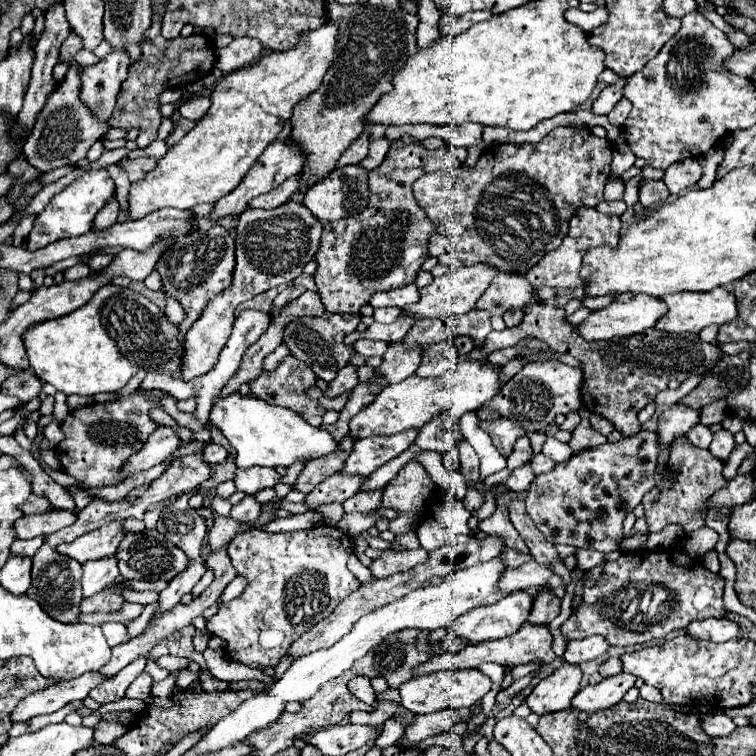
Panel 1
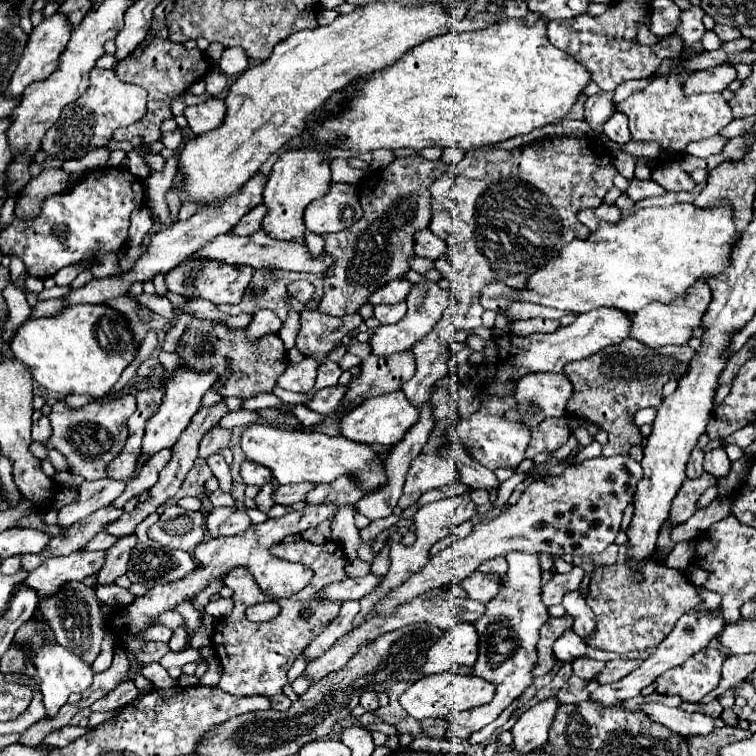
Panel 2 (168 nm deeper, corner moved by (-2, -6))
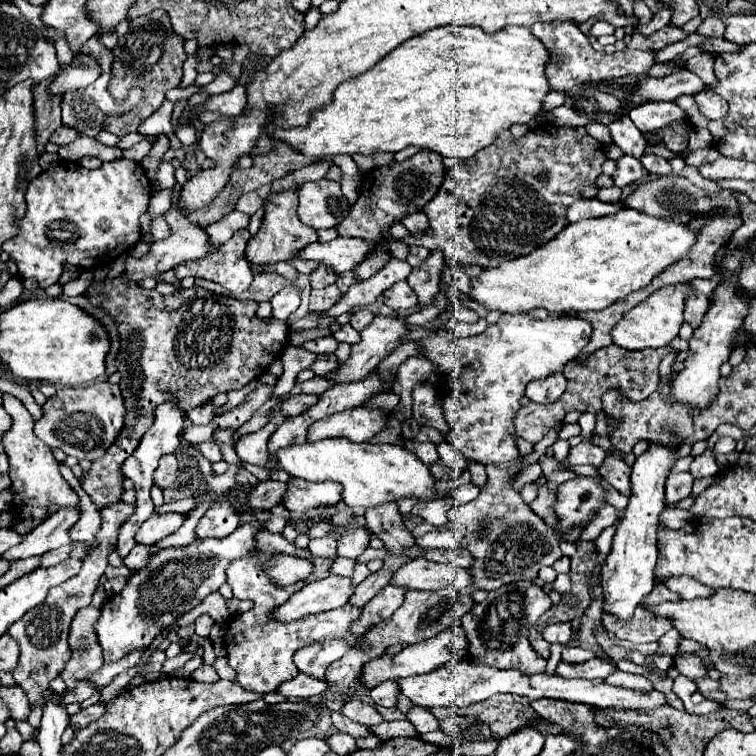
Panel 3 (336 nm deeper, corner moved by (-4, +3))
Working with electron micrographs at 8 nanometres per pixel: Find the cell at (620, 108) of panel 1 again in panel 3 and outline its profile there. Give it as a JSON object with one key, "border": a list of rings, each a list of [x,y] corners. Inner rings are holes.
{"border":[[[622,115],[618,117],[616,121],[612,121],[608,125],[610,129],[610,135],[614,139],[614,143],[626,153],[626,155],[632,155],[636,159],[640,159],[644,153],[646,153],[646,139],[642,135],[642,131],[630,121],[628,115]]]}

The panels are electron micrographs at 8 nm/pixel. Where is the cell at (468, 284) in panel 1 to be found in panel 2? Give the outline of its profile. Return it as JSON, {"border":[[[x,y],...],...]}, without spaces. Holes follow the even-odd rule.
{"border":[[[422,282],[422,284],[414,284],[412,290],[408,292],[408,312],[406,316],[396,322],[396,324],[390,324],[390,326],[378,326],[374,330],[374,334],[370,336],[370,350],[374,356],[382,358],[382,356],[390,356],[390,354],[396,354],[396,352],[404,352],[404,350],[410,350],[418,340],[422,340],[434,326],[436,322],[440,320],[440,314],[446,310],[448,306],[448,290],[442,290],[436,282]]]}

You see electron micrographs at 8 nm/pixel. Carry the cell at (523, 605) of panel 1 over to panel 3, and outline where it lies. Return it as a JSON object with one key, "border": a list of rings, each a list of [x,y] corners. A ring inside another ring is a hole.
{"border":[[[454,625],[450,629],[444,629],[442,633],[438,633],[436,637],[428,639],[428,641],[422,641],[422,643],[416,643],[416,645],[410,645],[410,647],[404,647],[394,659],[390,659],[388,655],[382,655],[374,661],[368,661],[362,669],[362,675],[360,675],[360,681],[372,689],[374,685],[380,685],[382,681],[392,681],[392,679],[402,679],[402,677],[414,677],[414,675],[426,675],[438,667],[442,667],[444,663],[452,661],[452,659],[460,659],[468,653],[468,641],[466,641],[466,633],[462,633],[462,625]]]}

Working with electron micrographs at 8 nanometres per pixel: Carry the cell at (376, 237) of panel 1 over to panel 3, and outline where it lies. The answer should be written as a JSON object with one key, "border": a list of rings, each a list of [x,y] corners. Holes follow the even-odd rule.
{"border":[[[420,151],[402,163],[392,161],[388,165],[376,167],[364,175],[358,201],[352,205],[346,221],[342,221],[336,227],[340,237],[358,237],[358,239],[364,239],[366,243],[370,243],[370,247],[372,247],[366,261],[362,261],[362,265],[354,267],[354,275],[358,281],[364,281],[370,275],[378,273],[378,269],[382,269],[382,265],[386,265],[386,261],[392,259],[392,253],[386,249],[388,229],[394,223],[402,221],[406,215],[422,211],[436,195],[438,187],[444,181],[444,175],[446,175],[446,167],[442,163],[442,155],[430,153],[430,151]]]}

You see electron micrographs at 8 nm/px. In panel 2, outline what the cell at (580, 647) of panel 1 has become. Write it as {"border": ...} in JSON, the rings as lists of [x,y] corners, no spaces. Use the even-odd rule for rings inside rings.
{"border":[[[566,630],[554,644],[552,652],[558,660],[562,662],[572,662],[576,658],[584,656],[587,652],[588,645],[580,636],[576,636],[572,630]]]}

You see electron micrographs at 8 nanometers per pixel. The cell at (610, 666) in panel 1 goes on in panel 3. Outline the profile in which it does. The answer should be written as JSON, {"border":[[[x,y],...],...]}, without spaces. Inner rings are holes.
{"border":[[[566,645],[562,649],[562,661],[566,661],[566,663],[584,663],[584,661],[590,661],[594,657],[596,657],[594,651],[582,649],[580,645]]]}

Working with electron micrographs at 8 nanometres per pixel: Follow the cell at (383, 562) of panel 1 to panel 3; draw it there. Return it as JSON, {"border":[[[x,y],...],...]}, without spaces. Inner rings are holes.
{"border":[[[330,575],[326,579],[304,585],[282,607],[274,609],[272,617],[278,621],[294,621],[310,613],[330,611],[342,607],[352,593],[354,585],[350,577]]]}

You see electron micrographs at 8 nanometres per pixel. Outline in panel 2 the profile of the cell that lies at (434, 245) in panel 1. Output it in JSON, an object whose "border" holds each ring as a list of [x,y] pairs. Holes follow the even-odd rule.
{"border":[[[428,228],[426,230],[418,230],[414,236],[414,252],[418,256],[426,256],[426,258],[440,258],[440,254],[444,254],[446,250],[446,242],[440,240],[438,236],[434,236]]]}

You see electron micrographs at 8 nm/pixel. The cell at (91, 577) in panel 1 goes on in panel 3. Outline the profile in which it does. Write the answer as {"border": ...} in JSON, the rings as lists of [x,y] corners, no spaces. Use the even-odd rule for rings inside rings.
{"border":[[[174,397],[166,399],[164,403],[160,403],[156,409],[154,409],[154,423],[152,427],[144,433],[138,449],[134,451],[134,455],[130,455],[124,465],[122,465],[122,473],[124,477],[132,479],[136,483],[136,513],[122,525],[120,529],[120,535],[118,535],[118,545],[116,545],[116,551],[120,557],[126,557],[130,553],[130,549],[136,545],[134,541],[134,533],[142,527],[142,523],[154,513],[154,505],[152,505],[152,499],[150,499],[150,489],[154,487],[154,479],[152,479],[152,473],[154,469],[158,467],[158,459],[166,453],[174,453],[180,445],[180,437],[182,437],[182,431],[184,431],[184,423],[186,423],[186,411],[178,405],[178,401],[174,401]]]}

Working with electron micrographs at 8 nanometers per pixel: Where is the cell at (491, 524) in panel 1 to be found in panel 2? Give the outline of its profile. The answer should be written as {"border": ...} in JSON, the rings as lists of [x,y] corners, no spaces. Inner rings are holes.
{"border":[[[512,552],[506,556],[508,560],[508,572],[504,574],[502,590],[486,604],[486,612],[482,618],[474,622],[474,628],[480,636],[478,644],[478,660],[474,664],[474,672],[480,678],[486,678],[488,682],[498,682],[498,690],[494,694],[494,700],[486,706],[480,706],[476,710],[450,714],[446,718],[446,738],[450,740],[466,740],[470,734],[482,730],[486,724],[496,720],[500,712],[518,698],[532,682],[532,668],[536,666],[538,654],[536,654],[536,642],[538,632],[544,626],[544,622],[550,618],[546,604],[542,602],[542,584],[540,584],[540,564],[536,554],[524,554],[524,552]]]}

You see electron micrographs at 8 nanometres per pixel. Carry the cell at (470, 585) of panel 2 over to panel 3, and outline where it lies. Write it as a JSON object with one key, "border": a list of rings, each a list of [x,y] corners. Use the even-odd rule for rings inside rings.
{"border":[[[424,557],[408,561],[390,579],[392,585],[402,585],[408,589],[418,589],[418,591],[446,589],[446,585],[470,587],[472,581],[474,581],[474,577],[470,577],[468,569],[426,561]]]}

